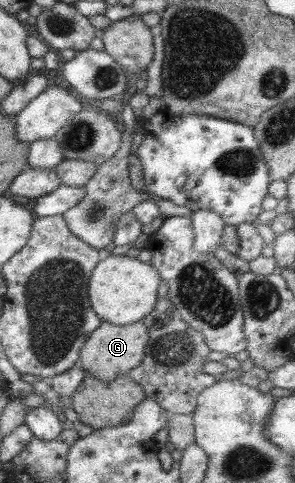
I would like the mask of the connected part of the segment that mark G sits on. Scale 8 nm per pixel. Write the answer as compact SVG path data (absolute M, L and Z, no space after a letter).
M104 321L102 326L90 335L86 346L81 351L79 365L88 371L88 376L112 381L128 375L133 368L142 364L150 342L150 331L144 321L129 325L117 325Z

